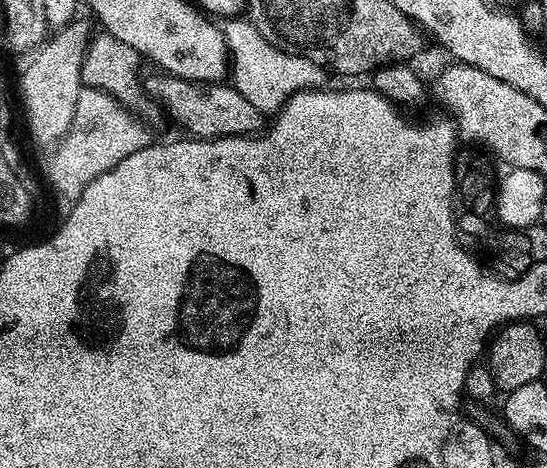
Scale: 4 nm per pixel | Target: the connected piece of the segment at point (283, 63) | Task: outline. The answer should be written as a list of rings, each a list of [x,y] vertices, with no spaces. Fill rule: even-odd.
[[[244,17],[231,18],[223,28],[226,39],[227,52],[231,58],[230,79],[235,89],[240,91],[248,103],[253,103],[257,110],[264,115],[270,115],[279,111],[292,94],[302,92],[306,89],[321,88],[327,84],[327,72],[318,64],[312,63],[310,59],[303,56],[292,55],[273,47],[258,31],[251,22]]]

